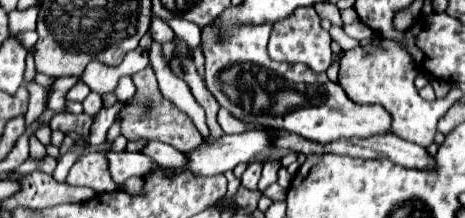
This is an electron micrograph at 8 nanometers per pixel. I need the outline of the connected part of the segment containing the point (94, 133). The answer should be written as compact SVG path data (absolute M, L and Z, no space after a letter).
M116 102L109 108L102 108L93 116L93 123L88 137L91 146L105 142L107 132L114 122L114 116L124 107L124 104L124 102Z

